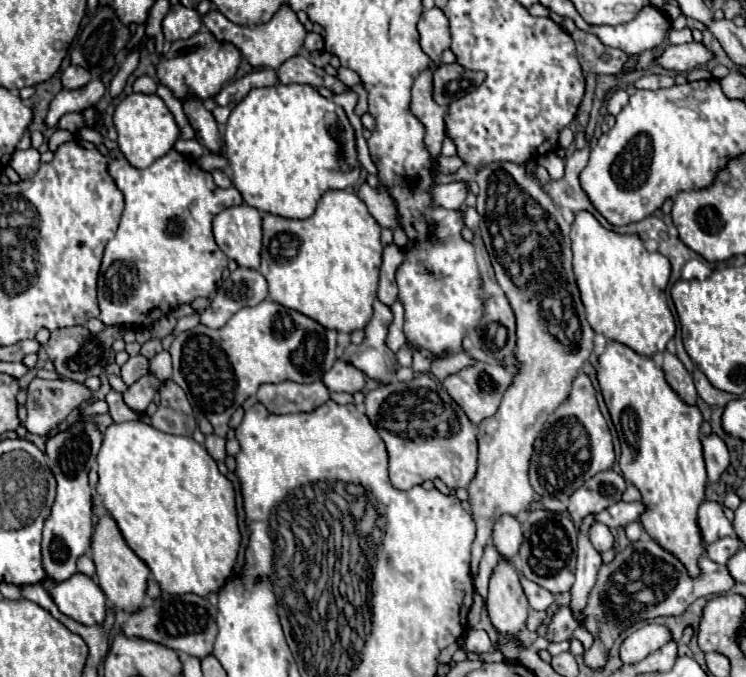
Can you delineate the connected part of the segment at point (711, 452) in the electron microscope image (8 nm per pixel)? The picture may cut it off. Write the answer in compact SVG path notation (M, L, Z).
M714 433L708 437L702 437L702 447L704 447L708 483L716 483L720 479L720 475L726 471L726 467L730 465L730 453L728 453L724 441Z

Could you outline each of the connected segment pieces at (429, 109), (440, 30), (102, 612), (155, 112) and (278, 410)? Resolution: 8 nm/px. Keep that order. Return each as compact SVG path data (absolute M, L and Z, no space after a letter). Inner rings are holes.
M426 69L412 87L412 113L424 123L426 127L426 145L436 159L442 149L444 139L444 117L446 109L436 105L432 99L432 71Z
M438 7L424 11L418 23L418 31L420 31L422 51L432 59L434 67L440 67L442 53L450 49L450 27L444 11Z
M76 573L66 581L44 581L58 611L82 625L100 625L106 617L106 595L86 575Z
M132 93L124 97L124 101L114 111L114 127L118 133L118 149L128 159L128 163L136 169L146 169L158 157L166 155L174 147L176 139L180 137L180 129L172 113L168 111L168 107L158 95Z
M284 381L262 385L256 397L270 413L286 415L286 413L310 413L316 407L324 405L330 395L322 381L314 381L308 385Z

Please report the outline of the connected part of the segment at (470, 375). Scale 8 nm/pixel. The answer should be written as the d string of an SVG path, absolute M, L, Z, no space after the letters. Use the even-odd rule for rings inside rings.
M478 361L474 367L462 369L460 373L454 373L450 377L446 377L442 381L442 385L448 389L450 397L464 409L464 413L468 415L468 419L472 421L472 425L480 425L480 421L492 417L502 401L504 391L508 389L508 385L512 383L512 373L508 373L504 367L500 365L492 365L492 363L482 363Z

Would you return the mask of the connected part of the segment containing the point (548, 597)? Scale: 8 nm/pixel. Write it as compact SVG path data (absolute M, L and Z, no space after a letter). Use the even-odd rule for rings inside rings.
M522 577L520 583L522 583L522 589L524 589L524 593L526 593L528 603L530 603L532 609L536 609L536 611L546 611L546 609L554 603L554 595L548 593L546 589L542 589L540 585L528 581L526 577Z

